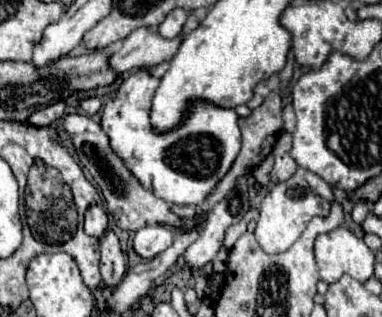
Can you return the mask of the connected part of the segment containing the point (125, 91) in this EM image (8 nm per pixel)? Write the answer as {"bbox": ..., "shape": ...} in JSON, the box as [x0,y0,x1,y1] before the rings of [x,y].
{"bbox":[101,68,241,206],"shape":[[[145,68],[129,72],[121,80],[117,96],[101,108],[101,128],[109,136],[111,150],[125,162],[127,170],[141,182],[143,188],[169,204],[199,206],[239,154],[241,134],[237,114],[233,108],[223,108],[197,98],[187,104],[185,120],[177,128],[155,132],[149,114],[159,82],[161,80]]]}

